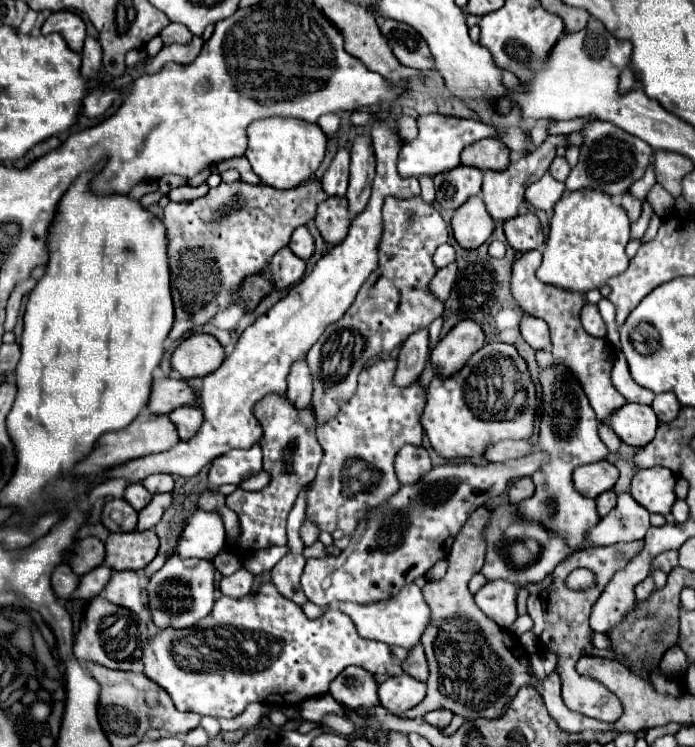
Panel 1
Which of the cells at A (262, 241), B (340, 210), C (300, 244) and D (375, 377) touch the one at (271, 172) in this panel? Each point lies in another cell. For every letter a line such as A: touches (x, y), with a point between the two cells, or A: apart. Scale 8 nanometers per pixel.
A: touches (284, 189)
B: apart
C: apart
D: apart

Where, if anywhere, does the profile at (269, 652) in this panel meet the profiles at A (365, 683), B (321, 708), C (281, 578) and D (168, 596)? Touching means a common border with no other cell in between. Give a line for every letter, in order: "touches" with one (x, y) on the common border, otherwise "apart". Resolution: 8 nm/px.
A: touches (346, 668)
B: touches (312, 697)
C: touches (282, 594)
D: touches (192, 624)

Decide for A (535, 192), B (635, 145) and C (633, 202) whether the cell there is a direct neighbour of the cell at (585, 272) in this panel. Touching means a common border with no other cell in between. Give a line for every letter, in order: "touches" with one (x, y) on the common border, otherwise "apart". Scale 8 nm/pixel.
A: touches (556, 202)
B: touches (594, 189)
C: touches (625, 211)

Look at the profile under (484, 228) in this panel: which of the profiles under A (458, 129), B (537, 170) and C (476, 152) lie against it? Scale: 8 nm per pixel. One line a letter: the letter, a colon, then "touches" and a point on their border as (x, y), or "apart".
A: apart
B: touches (487, 210)
C: apart

